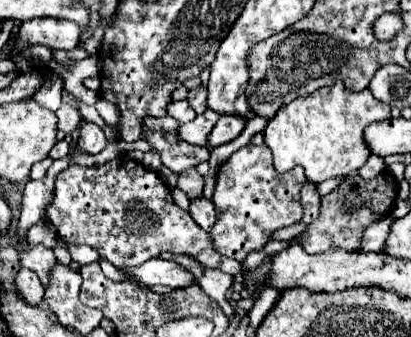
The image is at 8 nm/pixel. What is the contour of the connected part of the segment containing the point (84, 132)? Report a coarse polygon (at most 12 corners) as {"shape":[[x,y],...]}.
{"shape":[[85,122],[77,146],[97,154],[107,146],[99,126]]}

